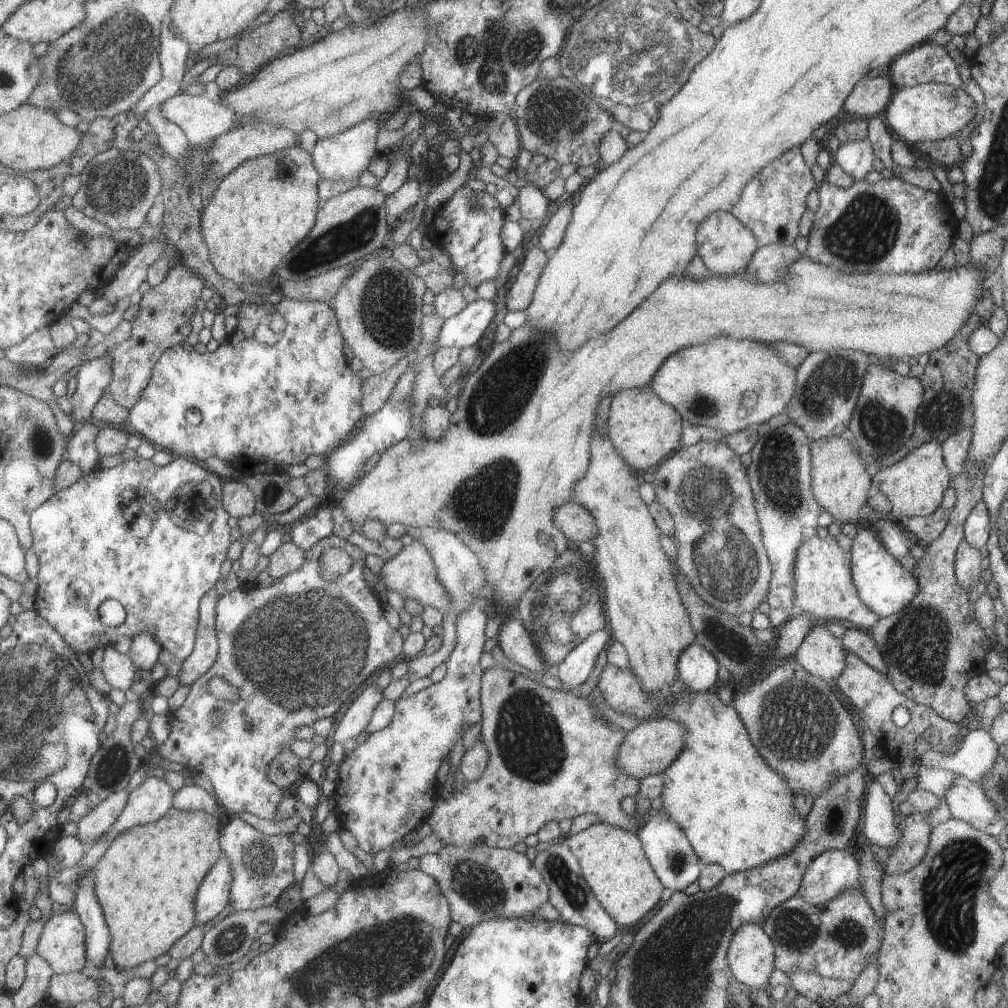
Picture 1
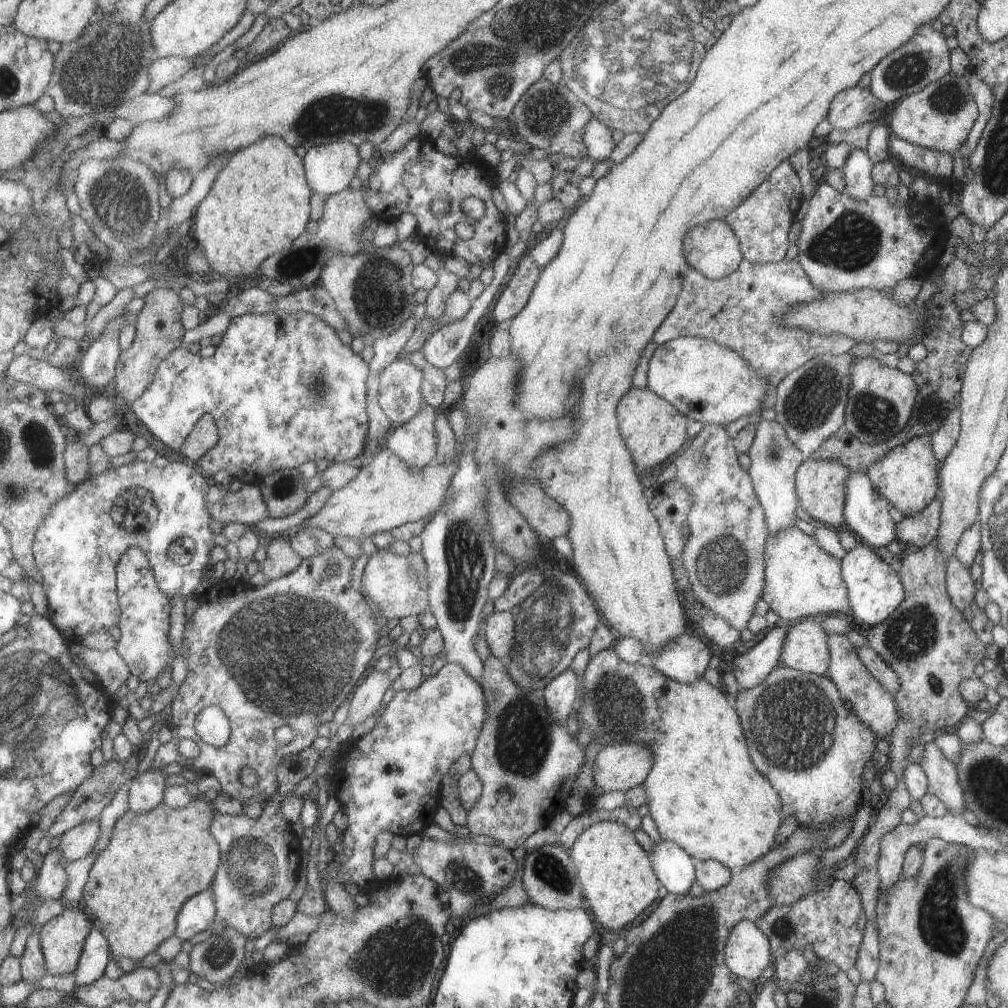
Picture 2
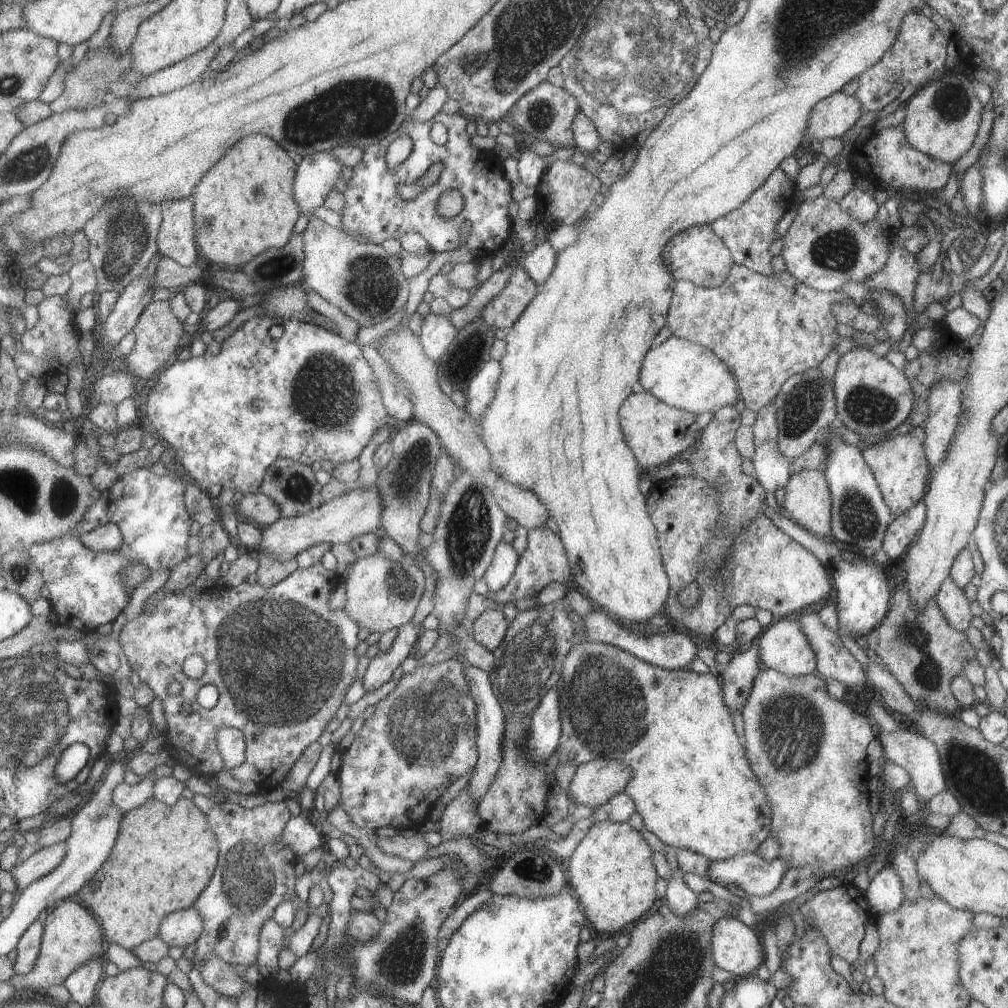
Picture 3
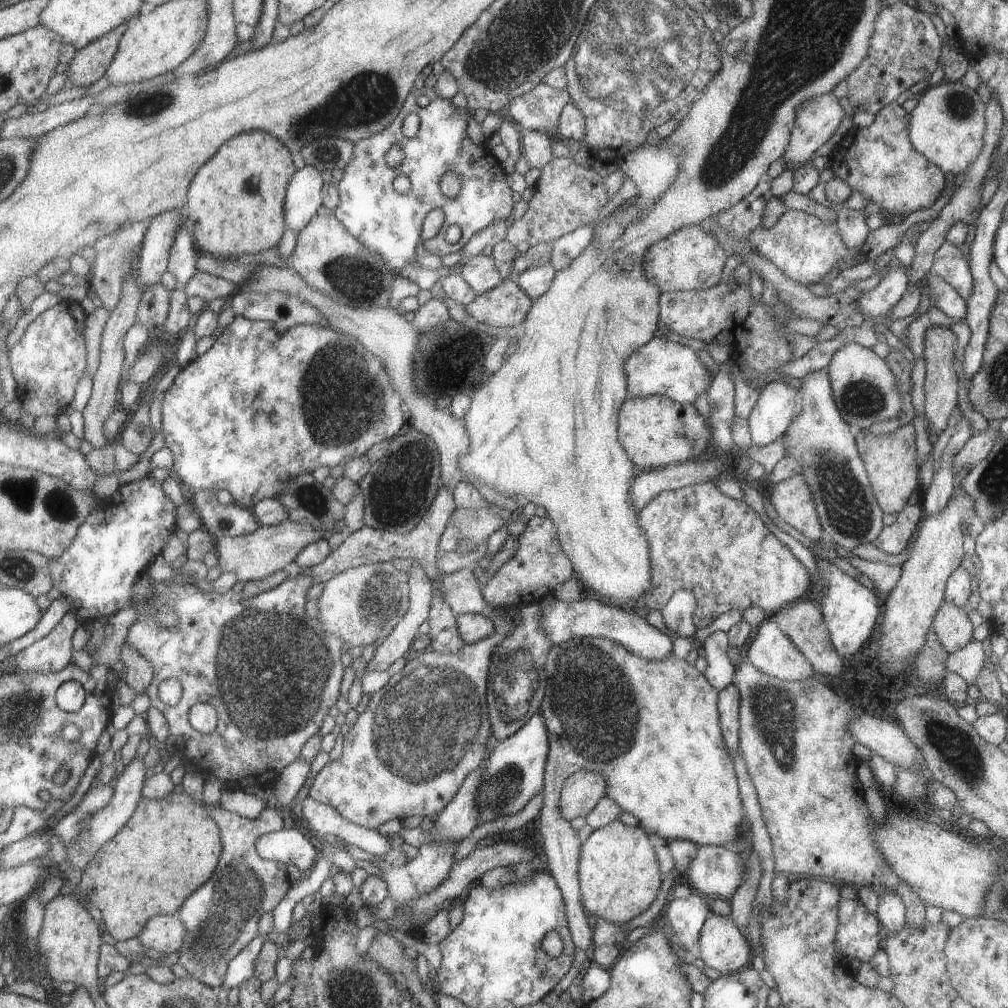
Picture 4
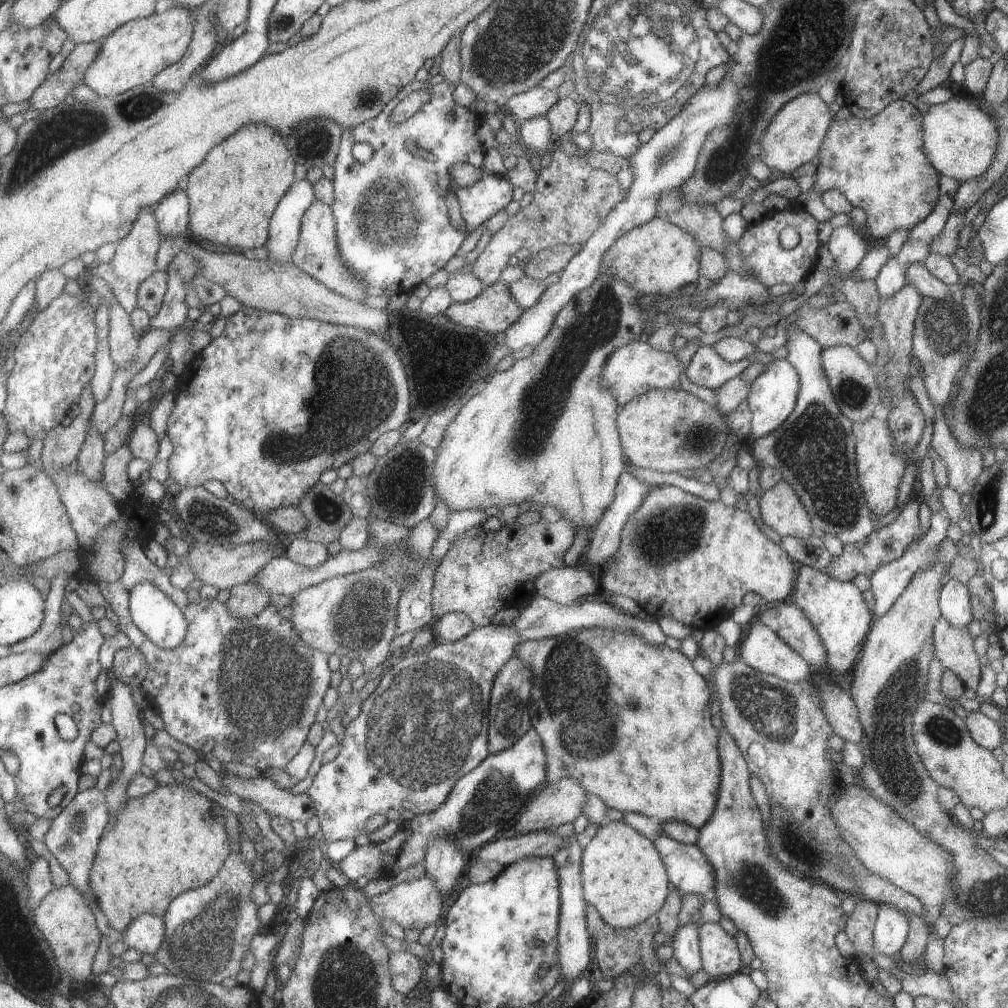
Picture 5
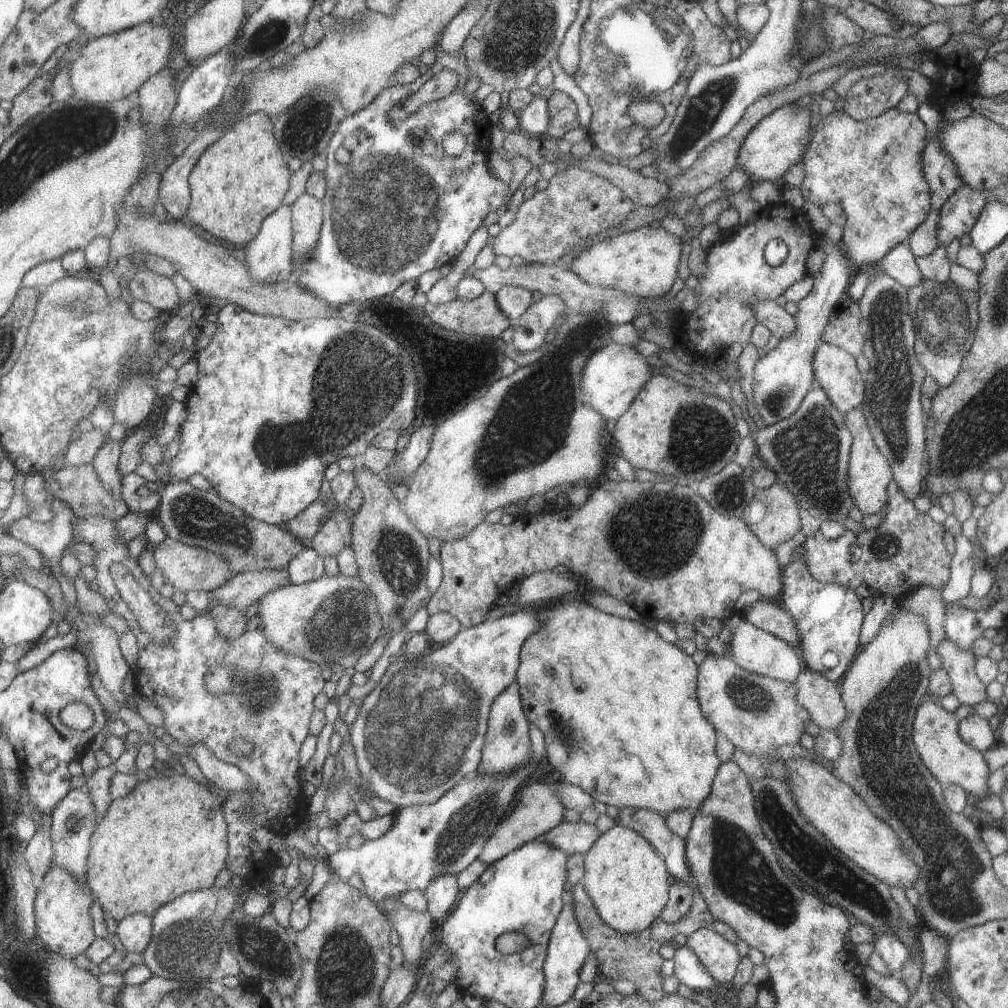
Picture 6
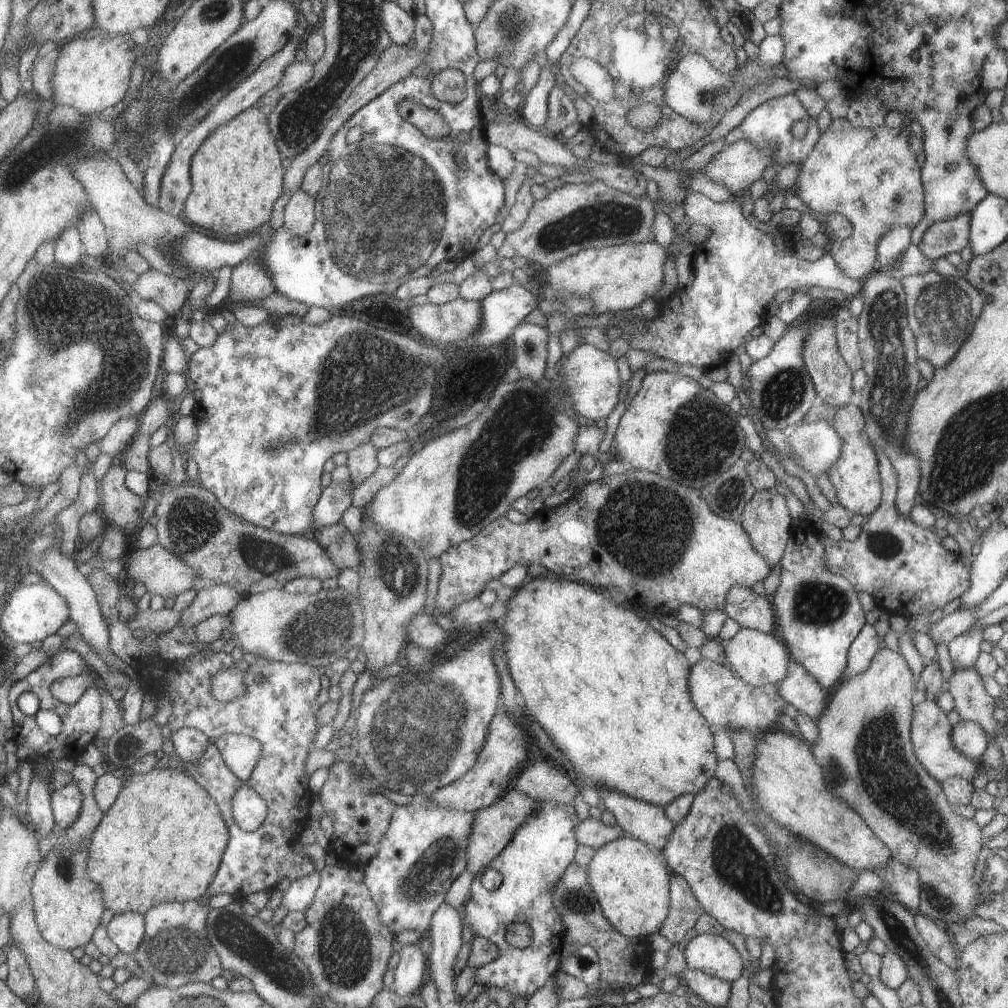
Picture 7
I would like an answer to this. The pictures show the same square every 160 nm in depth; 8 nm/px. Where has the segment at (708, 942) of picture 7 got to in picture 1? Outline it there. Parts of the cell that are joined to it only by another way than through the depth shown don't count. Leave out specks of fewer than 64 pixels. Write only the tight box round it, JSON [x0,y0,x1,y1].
[726,923,775,991]

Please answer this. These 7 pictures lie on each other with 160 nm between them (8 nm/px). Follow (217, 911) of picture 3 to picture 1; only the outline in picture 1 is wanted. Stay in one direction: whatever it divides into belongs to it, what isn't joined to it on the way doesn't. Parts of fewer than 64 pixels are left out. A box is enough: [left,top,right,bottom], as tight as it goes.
[220,815,295,911]

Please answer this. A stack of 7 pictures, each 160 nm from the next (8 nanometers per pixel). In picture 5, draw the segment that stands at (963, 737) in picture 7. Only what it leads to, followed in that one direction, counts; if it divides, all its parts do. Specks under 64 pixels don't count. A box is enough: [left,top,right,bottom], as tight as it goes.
[963,711,1003,751]

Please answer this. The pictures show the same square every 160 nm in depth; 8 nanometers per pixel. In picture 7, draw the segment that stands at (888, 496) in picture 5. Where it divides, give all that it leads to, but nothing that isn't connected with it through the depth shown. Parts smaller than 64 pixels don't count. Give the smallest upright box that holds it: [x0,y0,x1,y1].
[802,403,881,519]

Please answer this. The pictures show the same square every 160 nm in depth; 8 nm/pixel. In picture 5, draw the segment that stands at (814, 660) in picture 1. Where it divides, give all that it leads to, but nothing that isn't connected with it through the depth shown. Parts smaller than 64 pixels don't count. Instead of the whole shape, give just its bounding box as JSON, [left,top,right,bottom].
[736,620,814,682]

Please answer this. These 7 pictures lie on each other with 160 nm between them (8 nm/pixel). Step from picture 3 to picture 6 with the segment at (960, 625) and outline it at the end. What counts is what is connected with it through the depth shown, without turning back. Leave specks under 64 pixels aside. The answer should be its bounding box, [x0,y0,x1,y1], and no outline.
[935,638,988,709]

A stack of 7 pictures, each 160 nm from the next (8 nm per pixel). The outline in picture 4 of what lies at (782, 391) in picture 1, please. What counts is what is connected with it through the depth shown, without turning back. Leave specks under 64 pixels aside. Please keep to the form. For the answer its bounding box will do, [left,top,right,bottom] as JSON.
[622,337,711,404]

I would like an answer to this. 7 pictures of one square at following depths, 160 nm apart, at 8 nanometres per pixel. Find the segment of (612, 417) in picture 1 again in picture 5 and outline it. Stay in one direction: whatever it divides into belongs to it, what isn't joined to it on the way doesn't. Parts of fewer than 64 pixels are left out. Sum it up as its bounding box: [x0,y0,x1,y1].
[616,390,736,474]

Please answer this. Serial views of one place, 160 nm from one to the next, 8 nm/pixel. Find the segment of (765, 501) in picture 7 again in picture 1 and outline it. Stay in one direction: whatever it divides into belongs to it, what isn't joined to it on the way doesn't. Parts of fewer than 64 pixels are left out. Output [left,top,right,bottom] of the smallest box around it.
[809,437,872,524]

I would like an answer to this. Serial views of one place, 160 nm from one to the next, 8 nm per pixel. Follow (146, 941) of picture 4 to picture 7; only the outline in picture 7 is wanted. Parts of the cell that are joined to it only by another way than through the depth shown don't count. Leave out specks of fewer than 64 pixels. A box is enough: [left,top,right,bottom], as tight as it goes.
[106,911,147,957]

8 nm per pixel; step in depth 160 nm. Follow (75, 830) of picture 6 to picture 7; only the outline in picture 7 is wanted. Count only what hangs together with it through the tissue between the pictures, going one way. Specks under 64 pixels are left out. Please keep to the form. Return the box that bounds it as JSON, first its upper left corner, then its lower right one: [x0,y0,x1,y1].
[52,780,84,834]

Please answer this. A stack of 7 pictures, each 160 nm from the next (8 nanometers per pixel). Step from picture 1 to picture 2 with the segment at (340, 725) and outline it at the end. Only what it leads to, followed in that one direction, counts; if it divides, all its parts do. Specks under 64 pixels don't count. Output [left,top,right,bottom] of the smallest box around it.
[346,650,401,728]

